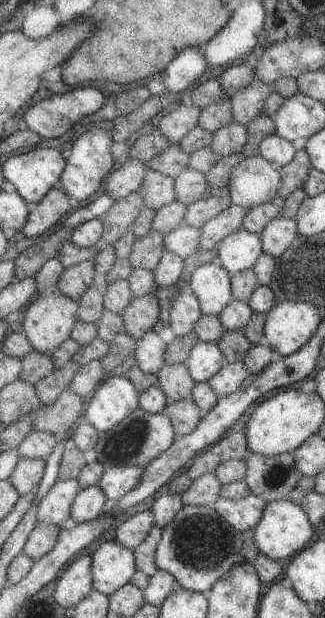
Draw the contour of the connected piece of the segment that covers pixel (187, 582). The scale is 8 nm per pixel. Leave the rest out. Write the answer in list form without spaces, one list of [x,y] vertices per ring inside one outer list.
[[[212,504],[204,506],[183,506],[173,519],[162,527],[160,538],[154,549],[154,562],[159,570],[170,573],[175,578],[177,587],[192,592],[204,593],[224,573],[244,559],[239,555],[242,537],[212,508]]]

